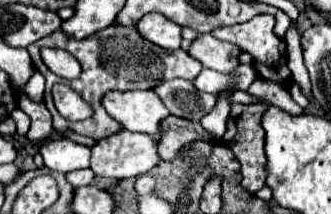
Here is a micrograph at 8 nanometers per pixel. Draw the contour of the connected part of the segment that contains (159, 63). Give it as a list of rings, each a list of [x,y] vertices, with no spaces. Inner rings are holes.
[[[110,25],[98,33],[94,33],[92,37],[86,37],[82,41],[72,41],[68,39],[60,29],[54,31],[52,35],[48,37],[42,37],[38,39],[38,43],[32,43],[28,47],[28,53],[32,57],[32,63],[34,67],[46,77],[46,93],[44,93],[44,103],[46,107],[50,109],[52,117],[54,117],[54,129],[58,133],[64,133],[66,129],[74,129],[76,133],[80,135],[88,135],[92,139],[102,139],[102,137],[108,137],[112,135],[114,131],[120,129],[120,125],[104,111],[104,107],[100,105],[100,99],[106,91],[110,89],[118,89],[118,91],[128,91],[128,89],[152,89],[168,79],[174,79],[174,77],[182,77],[182,79],[196,79],[198,73],[202,71],[202,65],[192,59],[186,51],[182,49],[176,49],[176,51],[168,51],[168,49],[162,49],[154,43],[148,43],[146,39],[142,39],[138,35],[138,31],[134,27],[124,27],[124,25]],[[42,47],[56,47],[56,49],[64,49],[68,51],[70,55],[74,55],[80,65],[82,65],[82,75],[74,81],[70,81],[70,87],[74,87],[74,91],[78,91],[82,95],[82,99],[86,99],[86,103],[90,103],[94,115],[88,117],[86,121],[68,121],[64,119],[56,107],[54,107],[54,101],[52,97],[52,87],[56,83],[64,83],[62,77],[54,75],[46,65],[44,61],[40,59],[40,49]]]

